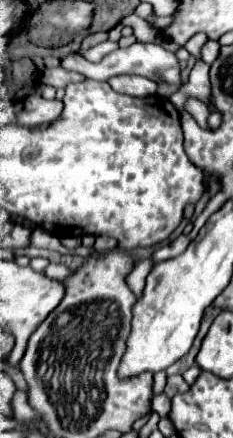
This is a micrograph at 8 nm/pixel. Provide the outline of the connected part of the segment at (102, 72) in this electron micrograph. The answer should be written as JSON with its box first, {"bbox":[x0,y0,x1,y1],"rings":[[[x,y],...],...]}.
{"bbox":[60,43,182,85],"rings":[[[134,43],[126,49],[116,49],[110,55],[106,55],[100,63],[90,63],[80,55],[68,55],[66,59],[60,61],[62,67],[66,69],[74,69],[80,71],[82,75],[90,77],[90,79],[98,79],[98,81],[108,81],[114,75],[122,75],[122,73],[130,73],[130,75],[142,75],[148,77],[156,83],[168,83],[168,85],[182,85],[182,69],[180,63],[176,59],[176,55],[172,51],[166,51],[160,45],[152,45],[152,43]]]}

